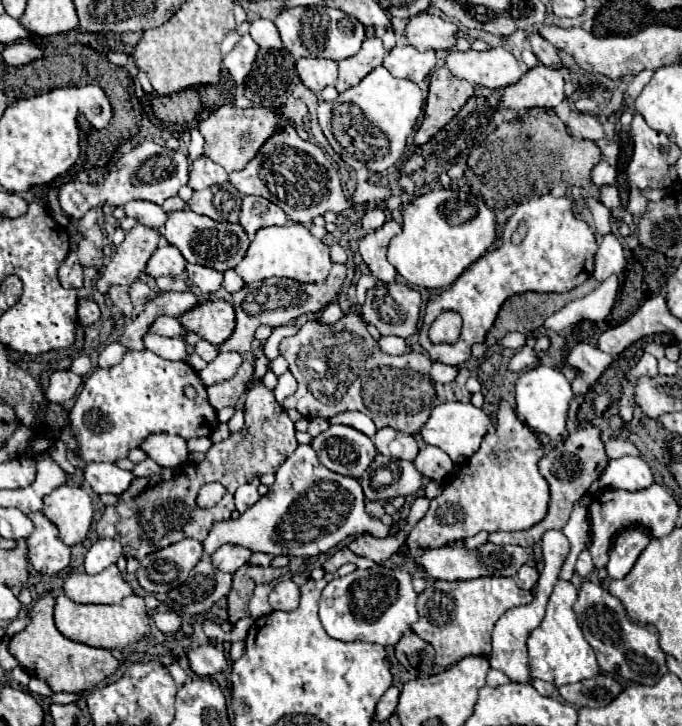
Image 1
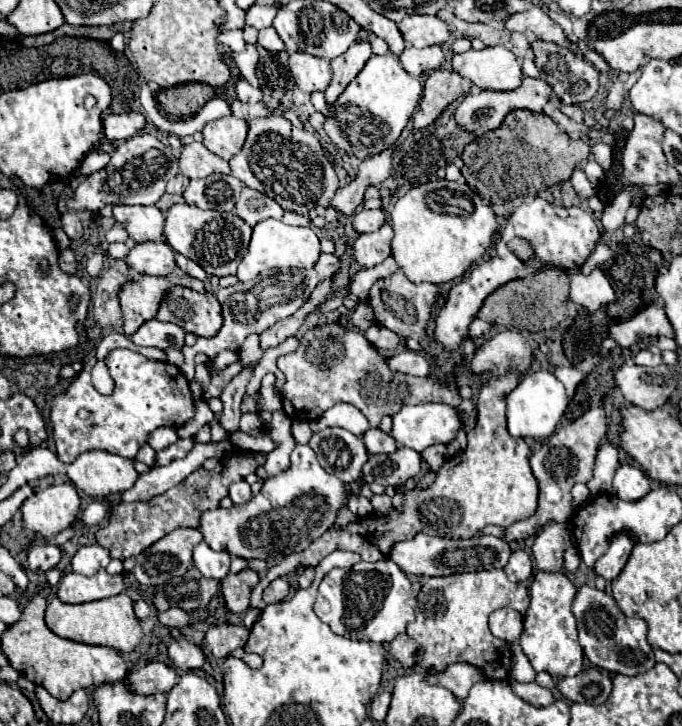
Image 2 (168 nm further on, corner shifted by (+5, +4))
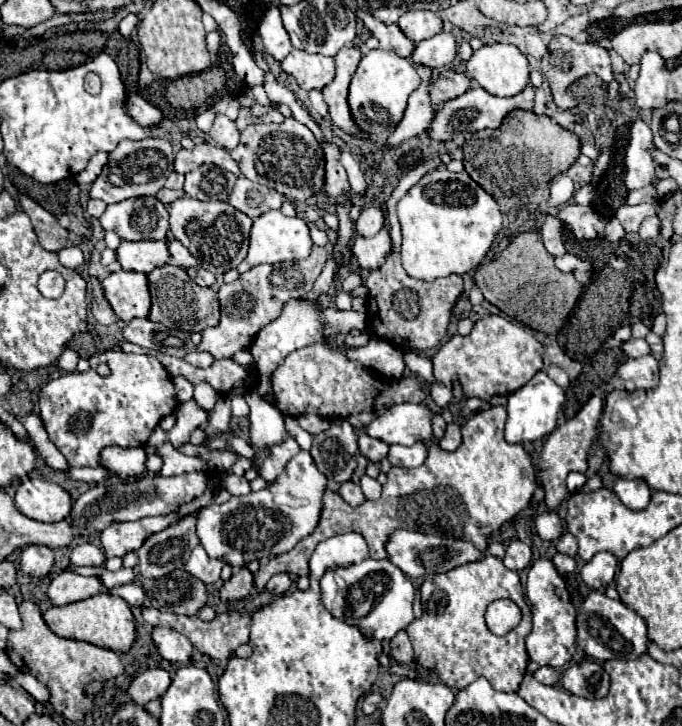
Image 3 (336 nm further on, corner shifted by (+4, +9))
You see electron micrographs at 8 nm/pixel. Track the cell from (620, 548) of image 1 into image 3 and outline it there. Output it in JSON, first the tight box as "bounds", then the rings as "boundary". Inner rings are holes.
{"bounds":[581,553,617,589],"boundary":[[[597,553],[591,561],[587,561],[581,569],[581,579],[589,589],[605,589],[617,571],[617,557],[611,553]]]}

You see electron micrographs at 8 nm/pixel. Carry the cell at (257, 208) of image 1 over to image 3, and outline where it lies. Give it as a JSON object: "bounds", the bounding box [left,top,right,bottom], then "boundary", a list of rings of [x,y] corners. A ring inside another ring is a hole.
{"bounds":[227,177,283,219],"boundary":[[[237,177],[233,191],[227,199],[235,209],[243,211],[251,219],[257,219],[259,215],[279,209],[283,203],[283,195],[275,193],[275,189],[267,189],[267,185],[259,185],[247,177]]]}

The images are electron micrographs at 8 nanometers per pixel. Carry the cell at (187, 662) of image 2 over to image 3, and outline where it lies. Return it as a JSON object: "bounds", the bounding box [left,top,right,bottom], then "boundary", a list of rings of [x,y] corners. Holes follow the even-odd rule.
{"bounds":[151,627,193,663],"boundary":[[[155,627],[151,637],[163,659],[167,659],[171,663],[189,663],[193,645],[183,633],[175,631],[175,629],[167,629],[167,627]]]}

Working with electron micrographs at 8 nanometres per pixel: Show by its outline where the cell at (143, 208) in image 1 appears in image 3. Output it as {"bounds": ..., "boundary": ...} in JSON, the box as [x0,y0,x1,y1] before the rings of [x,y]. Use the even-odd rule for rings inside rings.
{"bounds":[99,197,169,241],"boundary":[[[133,197],[107,205],[99,221],[105,231],[115,231],[123,241],[159,241],[169,231],[169,213],[157,197]]]}

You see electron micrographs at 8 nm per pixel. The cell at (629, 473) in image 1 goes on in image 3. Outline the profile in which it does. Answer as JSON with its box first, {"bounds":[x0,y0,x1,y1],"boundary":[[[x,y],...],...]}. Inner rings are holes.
{"bounds":[615,479,651,509],"boundary":[[[615,479],[615,493],[627,505],[627,509],[645,509],[651,501],[651,489],[639,479]]]}

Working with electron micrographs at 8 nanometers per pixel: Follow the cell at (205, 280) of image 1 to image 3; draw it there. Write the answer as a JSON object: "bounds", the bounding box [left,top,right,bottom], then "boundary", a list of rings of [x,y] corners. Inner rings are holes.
{"bounds":[169,239,199,269],"boundary":[[[173,239],[173,241],[169,243],[169,255],[171,255],[171,259],[173,259],[177,265],[181,265],[181,267],[185,267],[185,269],[199,265],[197,259],[189,253],[189,249],[187,249],[185,245],[181,245],[177,239]]]}

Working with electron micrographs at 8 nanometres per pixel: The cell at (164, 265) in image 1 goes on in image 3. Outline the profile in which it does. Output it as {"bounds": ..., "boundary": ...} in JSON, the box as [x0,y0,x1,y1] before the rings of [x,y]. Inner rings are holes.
{"bounds":[115,241,169,273],"boundary":[[[121,241],[115,249],[117,263],[125,271],[139,271],[149,273],[155,267],[163,267],[169,261],[167,241]]]}

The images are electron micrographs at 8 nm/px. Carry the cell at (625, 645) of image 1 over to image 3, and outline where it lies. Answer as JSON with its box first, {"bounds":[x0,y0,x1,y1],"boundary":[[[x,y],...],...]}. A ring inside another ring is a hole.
{"bounds":[577,591,647,659],"boundary":[[[591,591],[577,615],[577,643],[593,659],[637,659],[647,651],[647,625],[635,611],[623,605],[623,601]]]}

